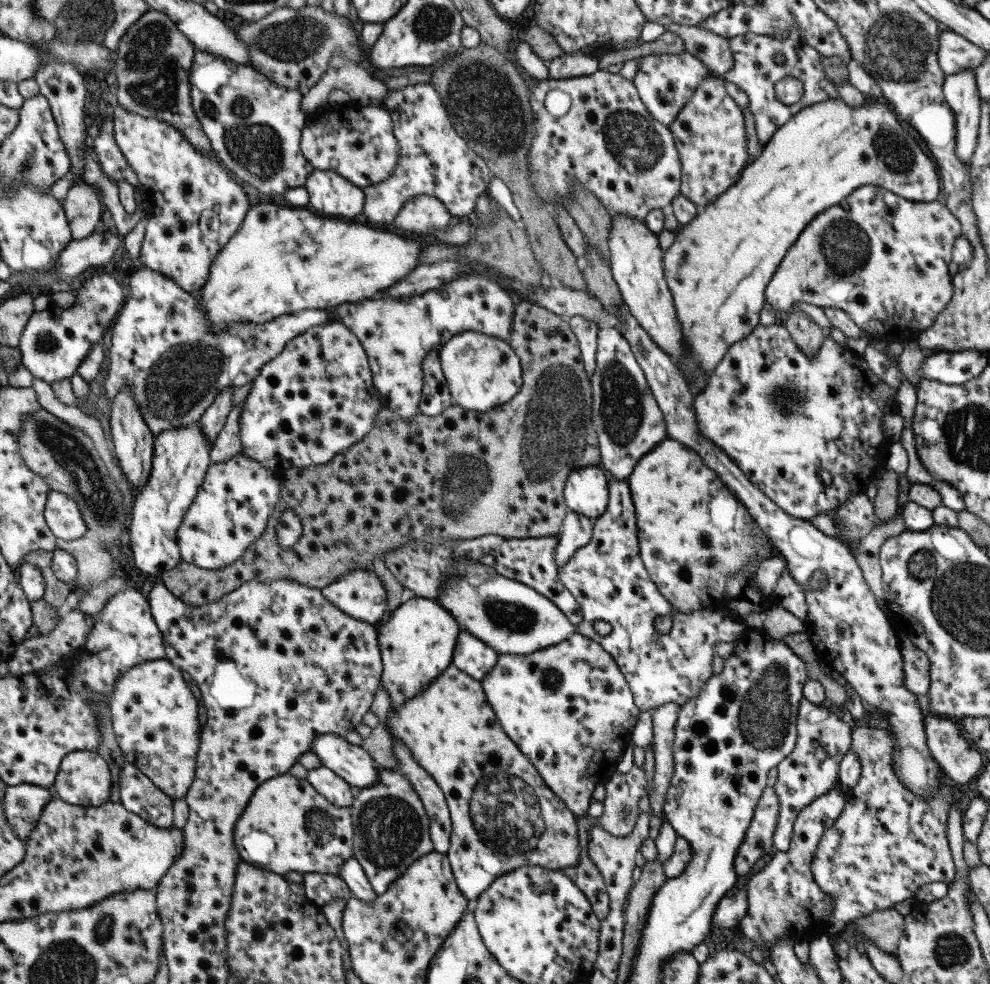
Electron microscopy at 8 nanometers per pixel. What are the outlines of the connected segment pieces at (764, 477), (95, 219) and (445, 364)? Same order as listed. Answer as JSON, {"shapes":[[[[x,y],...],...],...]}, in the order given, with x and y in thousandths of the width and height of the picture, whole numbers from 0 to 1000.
{"shapes":[[[[781,328],[777,331],[769,331],[769,329],[765,329],[753,343],[736,352],[718,381],[715,382],[711,396],[700,401],[701,429],[706,441],[712,447],[720,449],[720,453],[724,453],[728,459],[732,459],[734,465],[742,470],[742,474],[746,475],[746,478],[753,482],[757,490],[760,490],[765,498],[774,506],[777,506],[777,509],[792,518],[793,522],[815,529],[825,522],[841,518],[845,513],[857,509],[864,502],[874,502],[873,499],[878,492],[881,492],[880,488],[894,478],[894,466],[896,466],[901,448],[894,447],[890,438],[890,427],[892,423],[907,421],[903,408],[904,399],[877,376],[875,368],[870,362],[864,360],[858,354],[845,350],[842,346],[839,346],[839,342],[832,342],[829,352],[825,354],[825,359],[817,365],[803,352],[791,330]]],[[[71,186],[62,208],[72,243],[86,242],[101,231],[102,203],[88,186]]],[[[465,337],[441,358],[449,393],[458,411],[467,416],[490,419],[510,411],[526,393],[526,374],[512,347],[486,339]]]]}

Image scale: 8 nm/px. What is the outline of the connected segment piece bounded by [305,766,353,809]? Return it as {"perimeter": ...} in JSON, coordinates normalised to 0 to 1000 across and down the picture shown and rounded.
{"perimeter":[[[322,778],[312,783],[308,792],[337,822],[356,816],[354,797],[335,783]]]}

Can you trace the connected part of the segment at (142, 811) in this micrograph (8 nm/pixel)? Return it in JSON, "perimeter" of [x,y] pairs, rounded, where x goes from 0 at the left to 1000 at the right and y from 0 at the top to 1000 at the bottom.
{"perimeter":[[[133,776],[122,778],[119,816],[159,841],[174,840],[174,812]]]}

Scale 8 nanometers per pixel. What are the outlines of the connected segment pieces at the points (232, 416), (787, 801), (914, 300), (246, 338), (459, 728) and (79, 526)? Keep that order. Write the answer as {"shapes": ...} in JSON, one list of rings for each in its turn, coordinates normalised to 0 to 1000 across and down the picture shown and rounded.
{"shapes":[[[[243,412],[231,417],[228,429],[223,438],[217,443],[213,457],[211,457],[211,472],[225,470],[243,457],[243,448],[241,448],[242,422]]],[[[809,710],[805,716],[804,751],[797,766],[783,777],[781,803],[787,815],[785,836],[780,851],[781,865],[793,866],[797,859],[801,834],[805,825],[841,800],[846,793],[847,773],[860,756],[860,741],[829,715]]],[[[872,188],[867,192],[858,196],[858,199],[849,202],[844,208],[838,209],[824,217],[813,232],[807,237],[804,245],[795,253],[793,260],[785,269],[777,287],[772,295],[773,305],[777,307],[777,311],[781,311],[783,317],[793,319],[797,317],[802,308],[813,307],[813,309],[821,309],[827,313],[847,313],[858,320],[858,323],[874,338],[877,345],[886,345],[890,348],[907,347],[912,350],[914,347],[923,346],[924,341],[932,334],[942,329],[942,324],[946,322],[946,318],[955,313],[957,306],[961,303],[963,293],[961,291],[961,282],[957,275],[957,268],[961,266],[961,250],[965,246],[967,240],[972,240],[971,229],[969,224],[961,217],[961,214],[953,208],[951,203],[942,205],[924,205],[915,204],[913,201],[907,200],[898,193],[886,188]]],[[[140,272],[134,275],[129,286],[130,303],[123,308],[122,315],[116,320],[116,327],[112,331],[110,375],[104,395],[111,408],[123,392],[131,392],[140,412],[142,424],[156,443],[199,429],[223,396],[235,396],[256,387],[263,380],[264,374],[283,360],[287,351],[300,339],[308,337],[314,331],[326,331],[334,327],[330,315],[310,314],[296,319],[286,319],[276,323],[274,327],[237,327],[225,337],[215,337],[211,333],[201,304],[197,304],[194,298],[187,297],[173,284],[156,274]]],[[[454,674],[454,677],[445,683],[445,686],[441,686],[437,692],[433,692],[423,704],[419,704],[417,708],[413,708],[399,723],[391,723],[386,735],[392,744],[395,744],[395,748],[401,750],[413,762],[413,766],[417,768],[417,772],[433,787],[447,806],[456,834],[454,863],[448,870],[452,871],[462,902],[464,902],[467,911],[472,915],[474,920],[479,919],[483,909],[486,909],[500,893],[505,892],[508,888],[517,886],[523,881],[546,880],[557,885],[568,885],[584,878],[583,832],[573,822],[571,816],[548,795],[548,792],[546,792],[538,776],[534,774],[534,771],[526,765],[522,757],[508,744],[498,721],[490,712],[490,704],[488,704],[486,694],[483,691],[472,687],[472,685],[462,681],[460,677]]],[[[49,499],[44,516],[44,529],[55,546],[69,550],[90,544],[82,526],[81,514],[61,499]]]]}

